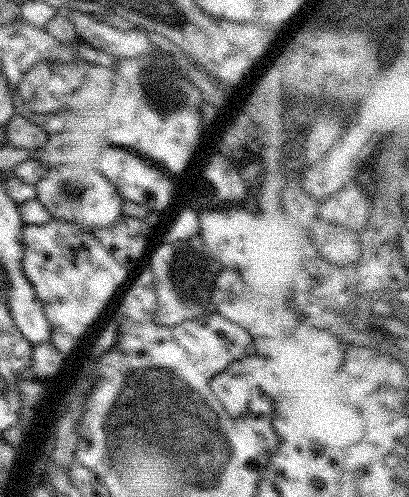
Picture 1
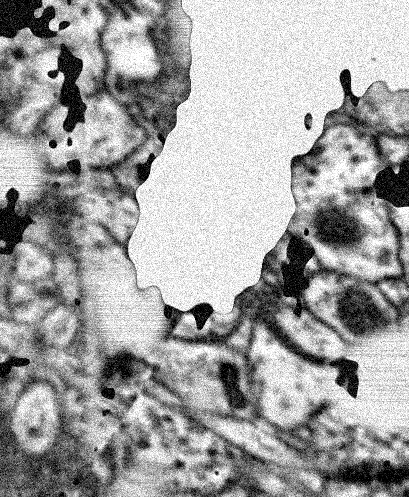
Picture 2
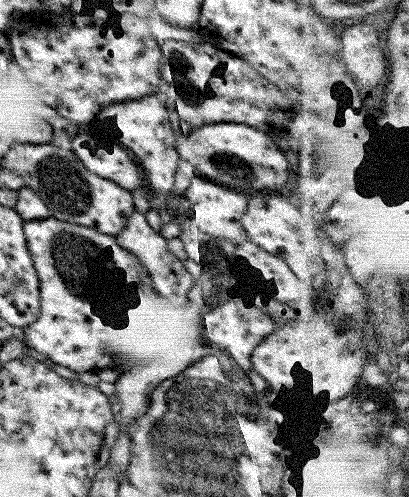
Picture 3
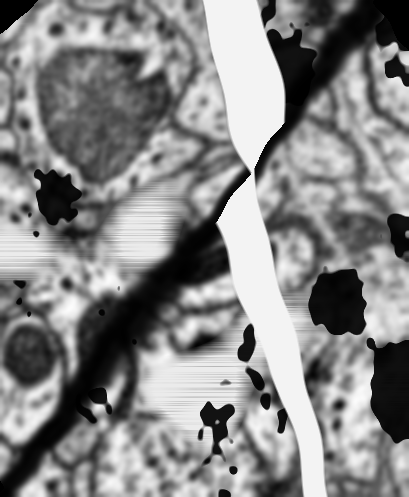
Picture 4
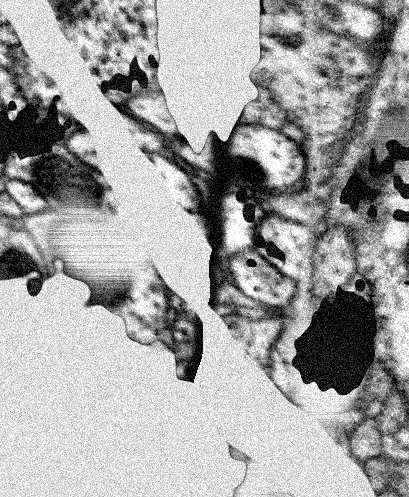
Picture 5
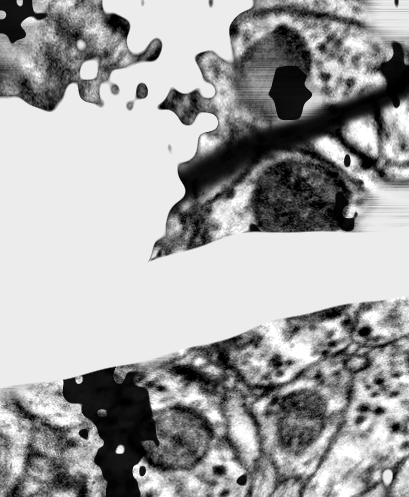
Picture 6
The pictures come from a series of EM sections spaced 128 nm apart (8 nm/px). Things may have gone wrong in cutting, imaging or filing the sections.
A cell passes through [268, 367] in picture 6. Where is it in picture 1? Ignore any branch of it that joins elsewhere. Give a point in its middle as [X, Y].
[92, 304]

